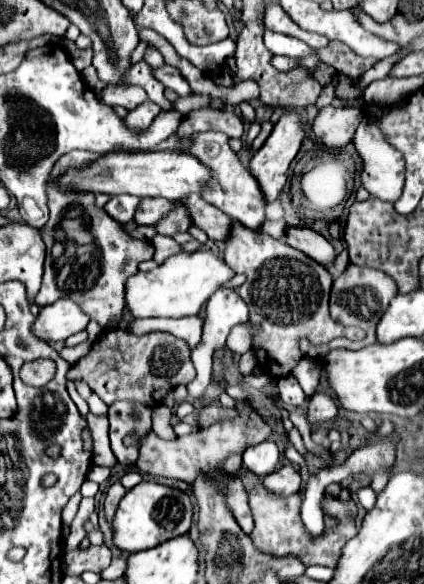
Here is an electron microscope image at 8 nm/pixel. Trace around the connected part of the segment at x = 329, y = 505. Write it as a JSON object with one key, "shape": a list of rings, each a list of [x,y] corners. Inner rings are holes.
{"shape":[[[257,483],[251,491],[249,491],[249,505],[253,511],[253,519],[255,519],[255,527],[251,531],[251,541],[253,545],[267,555],[273,557],[285,557],[285,555],[293,555],[297,559],[303,561],[303,565],[323,565],[323,567],[335,567],[339,555],[341,555],[341,547],[357,535],[357,527],[355,525],[355,517],[357,517],[357,503],[351,501],[341,501],[337,497],[325,495],[323,497],[323,513],[331,519],[335,519],[335,527],[325,529],[321,535],[311,537],[311,533],[305,529],[303,521],[301,521],[301,503],[303,503],[303,493],[293,493],[289,497],[279,497],[273,491],[269,491],[267,487],[263,487],[261,483]]]}

